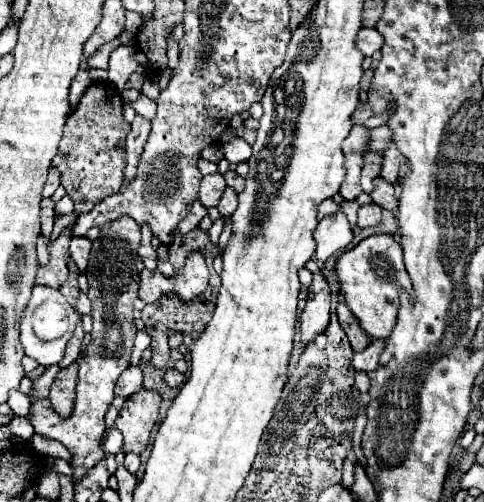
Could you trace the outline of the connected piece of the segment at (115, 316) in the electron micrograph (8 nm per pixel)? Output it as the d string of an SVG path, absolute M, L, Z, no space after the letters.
M122 216L110 224L130 224L130 230L124 226L110 226L116 240L94 240L92 242L92 258L88 266L88 298L92 302L92 342L86 348L86 356L80 360L80 378L76 386L76 406L68 420L62 420L52 410L48 398L36 400L30 408L30 422L34 430L46 438L62 442L74 456L74 480L82 480L94 464L104 458L104 450L100 448L100 436L106 430L104 414L108 412L114 400L114 386L120 374L130 366L132 344L138 328L134 326L134 300L138 298L138 274L144 270L142 258L138 256L140 246L140 226Z

